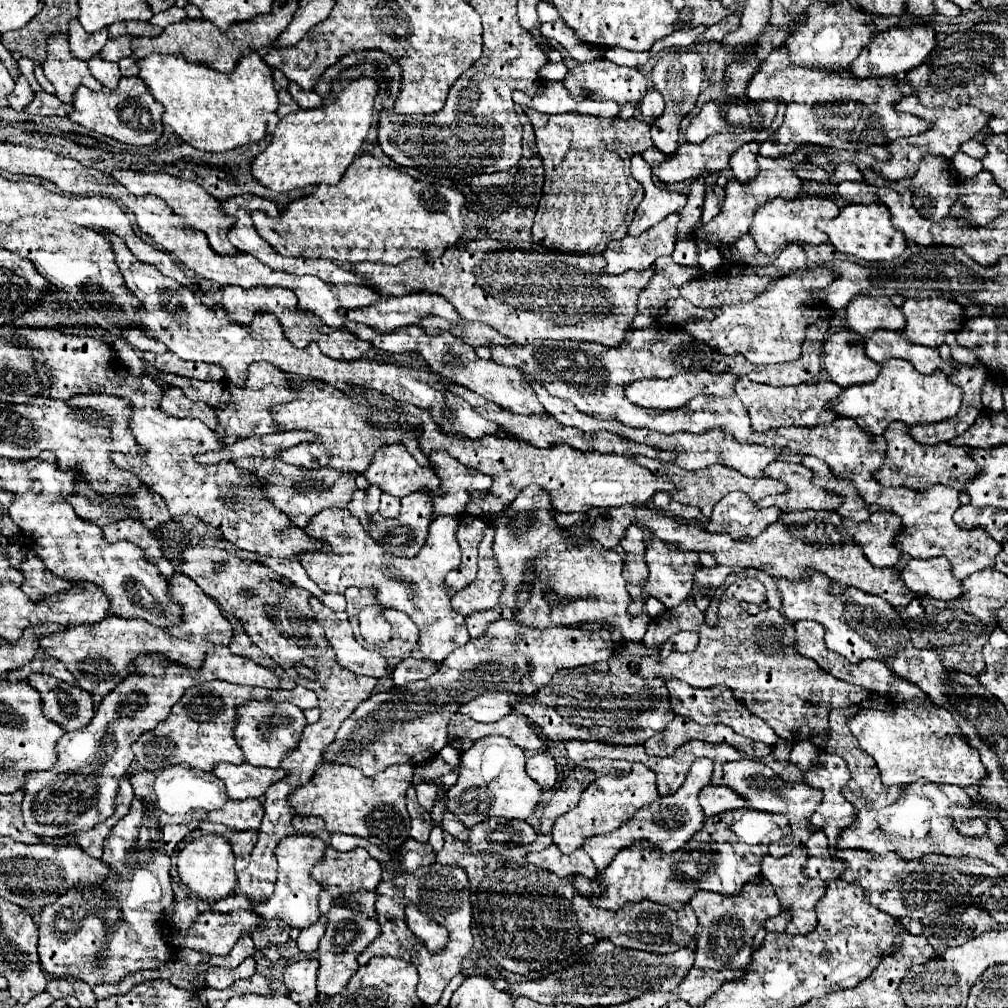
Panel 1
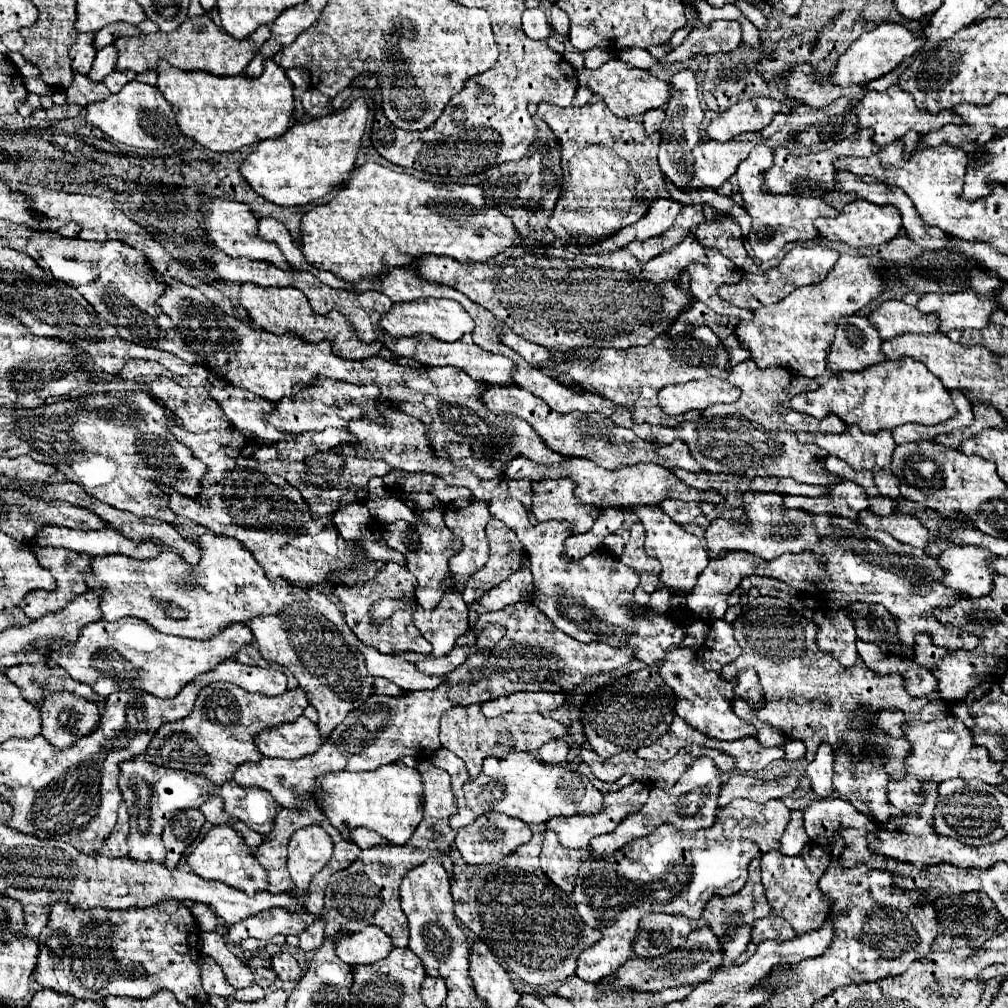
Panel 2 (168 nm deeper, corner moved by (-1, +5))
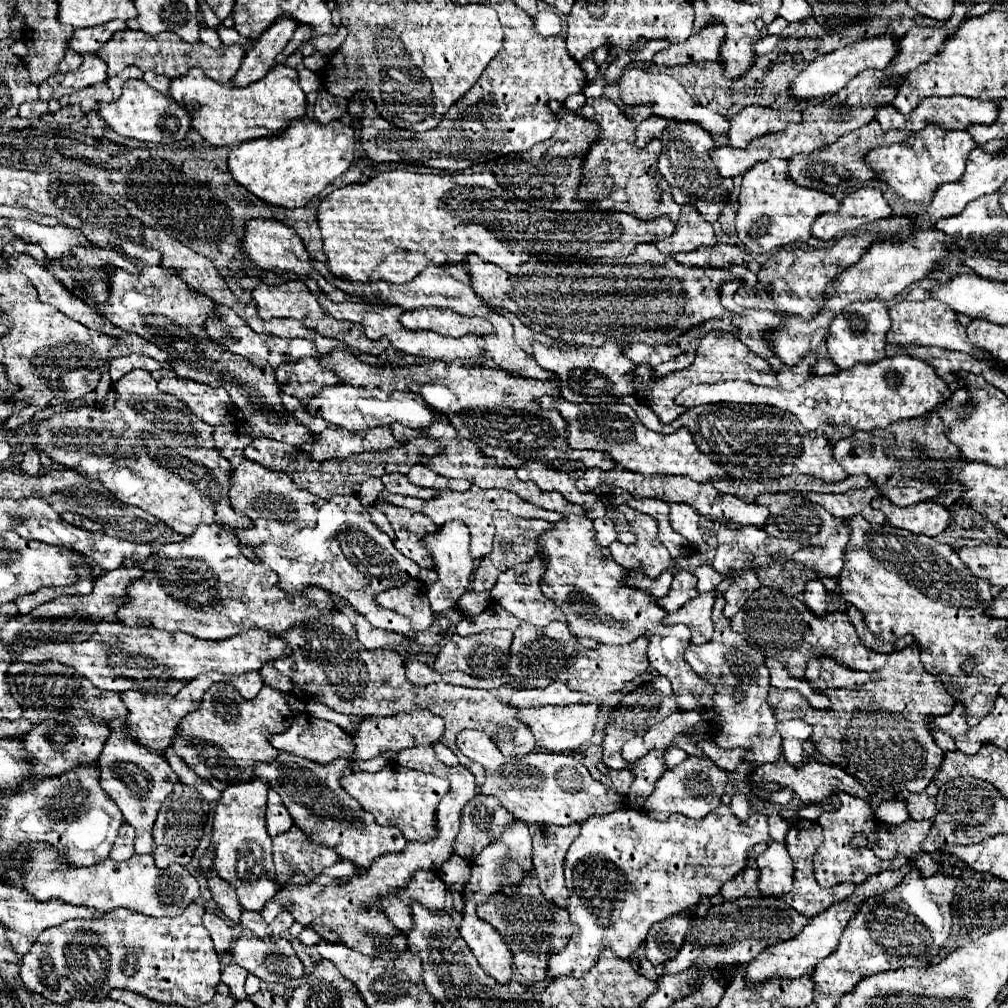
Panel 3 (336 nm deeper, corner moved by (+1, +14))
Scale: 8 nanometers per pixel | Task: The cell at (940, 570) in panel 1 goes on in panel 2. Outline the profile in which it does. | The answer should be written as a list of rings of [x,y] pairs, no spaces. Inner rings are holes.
[[[951,546],[941,556],[937,556],[939,566],[943,568],[943,586],[953,588],[955,592],[961,592],[969,598],[979,598],[991,590],[991,576],[993,572],[987,568],[987,562],[995,556],[989,550],[975,548],[975,546]]]

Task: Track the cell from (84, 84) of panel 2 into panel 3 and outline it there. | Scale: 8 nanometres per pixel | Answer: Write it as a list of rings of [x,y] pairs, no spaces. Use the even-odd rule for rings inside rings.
[[[107,83],[93,85],[89,89],[81,89],[71,95],[71,105],[79,105],[83,113],[97,111],[97,105],[103,101],[113,101],[113,93],[109,93]]]

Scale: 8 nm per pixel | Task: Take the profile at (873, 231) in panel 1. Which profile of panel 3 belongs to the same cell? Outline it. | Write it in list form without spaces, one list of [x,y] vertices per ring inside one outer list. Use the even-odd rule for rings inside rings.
[[[863,187],[849,193],[837,213],[825,213],[813,223],[813,235],[829,241],[839,233],[851,233],[867,223],[879,221],[891,215],[891,207],[885,201],[881,189]]]

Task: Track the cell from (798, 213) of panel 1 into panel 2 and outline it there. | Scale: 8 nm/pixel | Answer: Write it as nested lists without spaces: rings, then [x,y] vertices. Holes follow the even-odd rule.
[[[755,146],[751,150],[751,156],[747,156],[739,168],[737,168],[737,182],[739,182],[739,192],[743,194],[745,200],[745,210],[753,218],[751,232],[747,234],[749,246],[753,250],[753,256],[761,262],[769,262],[775,258],[787,242],[805,242],[811,238],[819,236],[819,230],[815,228],[813,220],[817,216],[837,216],[839,212],[825,204],[821,198],[809,198],[809,196],[791,196],[791,194],[767,194],[763,190],[763,174],[769,170],[773,164],[771,150],[767,146]]]

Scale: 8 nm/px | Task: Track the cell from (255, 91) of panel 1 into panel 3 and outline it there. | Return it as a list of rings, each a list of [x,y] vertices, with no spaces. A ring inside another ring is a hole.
[[[285,65],[273,67],[267,77],[243,89],[211,81],[201,69],[191,69],[185,77],[171,81],[171,97],[191,113],[191,127],[215,147],[237,147],[249,139],[275,137],[291,119],[301,119],[307,111],[307,97],[299,87],[299,75]]]

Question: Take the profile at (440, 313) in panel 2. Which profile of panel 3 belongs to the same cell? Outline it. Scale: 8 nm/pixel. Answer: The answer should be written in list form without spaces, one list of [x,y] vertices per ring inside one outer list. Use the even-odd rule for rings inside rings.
[[[411,309],[401,317],[401,325],[407,329],[429,329],[439,335],[463,337],[463,335],[493,335],[495,329],[487,319],[461,317],[449,309]]]

